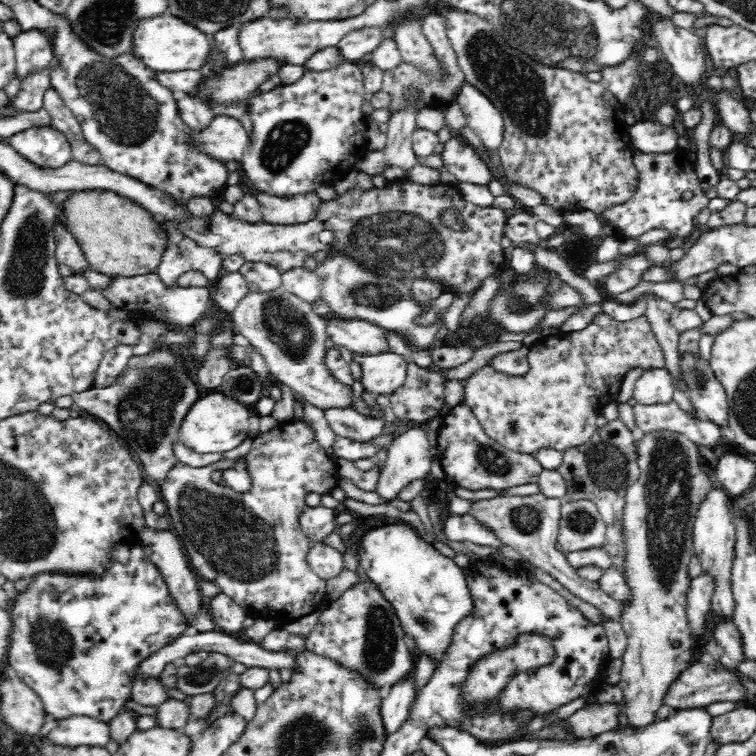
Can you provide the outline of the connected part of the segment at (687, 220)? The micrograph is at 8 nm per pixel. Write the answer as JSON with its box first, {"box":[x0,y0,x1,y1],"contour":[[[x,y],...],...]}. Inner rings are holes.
{"box":[601,150,710,239],"contour":[[[679,150],[662,154],[644,154],[635,151],[632,163],[635,164],[639,173],[638,191],[626,202],[612,204],[601,214],[607,218],[606,222],[610,222],[615,227],[617,233],[613,236],[636,239],[644,232],[654,229],[665,229],[669,231],[671,237],[688,236],[694,228],[693,218],[710,202],[700,189],[695,165],[690,164],[684,158],[684,152]],[[688,191],[696,198],[684,201],[682,192]]]}

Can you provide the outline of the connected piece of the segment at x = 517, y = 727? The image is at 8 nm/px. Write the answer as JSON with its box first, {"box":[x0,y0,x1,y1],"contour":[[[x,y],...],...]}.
{"box":[458,634,556,743],"contour":[[[516,634],[512,642],[508,642],[502,649],[493,649],[492,653],[482,656],[468,669],[468,674],[460,682],[460,703],[462,703],[462,720],[458,722],[458,729],[466,731],[483,743],[496,743],[514,741],[533,736],[533,733],[524,734],[524,726],[538,716],[531,708],[518,708],[517,710],[501,710],[499,708],[499,694],[507,689],[511,680],[518,673],[538,671],[540,668],[552,666],[556,660],[556,650],[552,639],[542,634]]]}

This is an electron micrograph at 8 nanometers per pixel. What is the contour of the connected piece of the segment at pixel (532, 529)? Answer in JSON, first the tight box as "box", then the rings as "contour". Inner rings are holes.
{"box":[468,492,624,620],"contour":[[[541,492],[526,496],[498,495],[490,499],[470,501],[468,516],[474,517],[479,524],[486,526],[504,546],[511,546],[526,561],[549,572],[550,577],[560,582],[571,594],[596,607],[604,616],[619,620],[624,610],[624,603],[606,594],[597,581],[582,579],[577,574],[577,569],[567,562],[564,554],[556,550],[561,517],[560,506],[560,499],[548,498]]]}

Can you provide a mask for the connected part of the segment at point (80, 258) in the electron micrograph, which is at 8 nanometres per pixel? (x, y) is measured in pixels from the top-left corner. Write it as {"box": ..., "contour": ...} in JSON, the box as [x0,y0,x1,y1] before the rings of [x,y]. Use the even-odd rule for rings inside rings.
{"box":[55,225,90,275],"contour":[[[64,225],[55,226],[55,235],[58,243],[55,257],[60,264],[66,264],[78,275],[80,270],[88,272],[90,263],[80,248],[76,237]]]}

